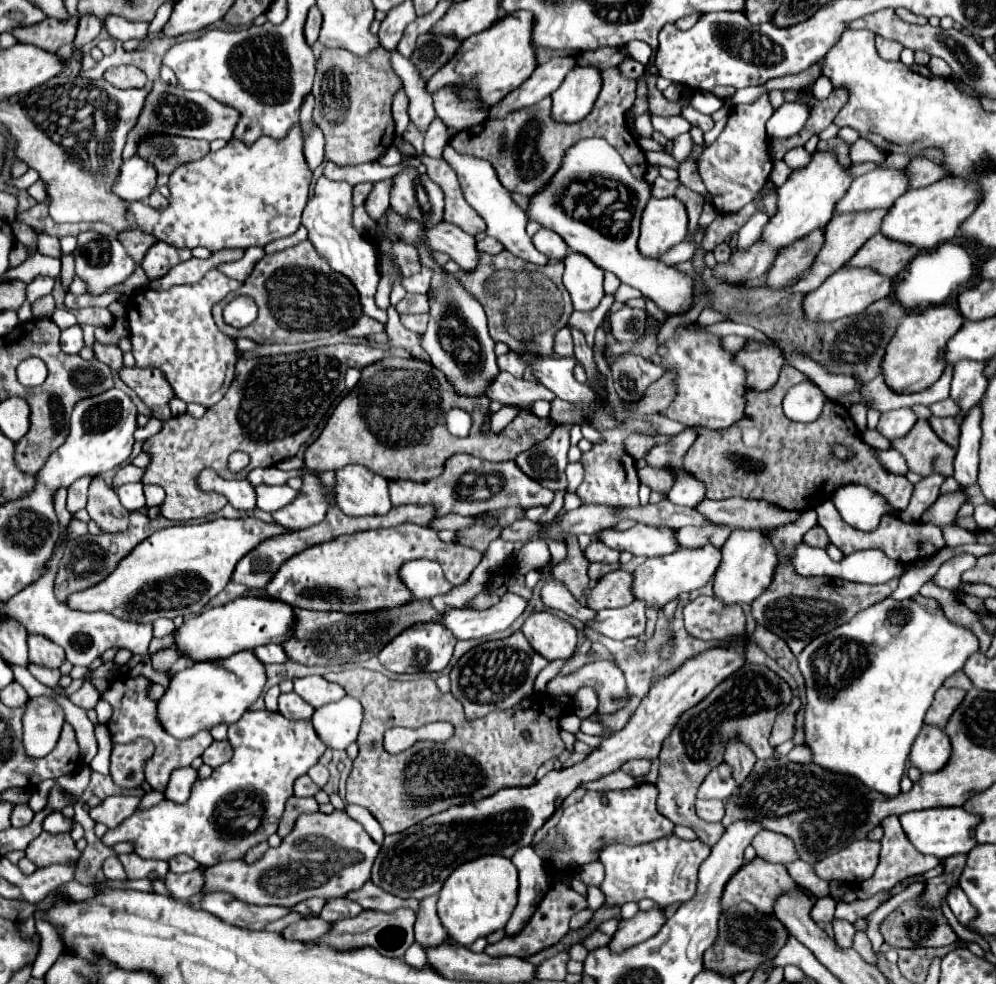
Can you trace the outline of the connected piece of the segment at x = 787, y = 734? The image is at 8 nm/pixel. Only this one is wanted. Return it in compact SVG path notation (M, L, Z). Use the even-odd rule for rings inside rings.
M794 698L778 716L776 716L776 722L772 726L772 734L770 734L770 746L778 746L786 740L792 738L794 734L794 714L796 710L800 708L800 700Z

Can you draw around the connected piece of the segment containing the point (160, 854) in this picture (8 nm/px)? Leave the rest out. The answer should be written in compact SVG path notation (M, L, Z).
M270 710L246 712L238 722L234 722L228 728L227 740L233 747L232 760L228 760L224 766L218 766L208 778L196 780L188 802L176 804L172 800L162 800L160 804L148 810L136 810L120 826L110 828L102 836L102 842L106 846L114 846L118 842L130 842L134 846L134 852L140 858L170 860L178 854L186 854L194 858L202 868L206 868L224 860L240 860L244 858L250 846L274 834L278 828L284 804L292 796L294 780L306 774L308 768L318 762L318 758L326 750L326 744L314 732L312 722L308 720L292 722L292 720L286 720L282 714L270 712Z

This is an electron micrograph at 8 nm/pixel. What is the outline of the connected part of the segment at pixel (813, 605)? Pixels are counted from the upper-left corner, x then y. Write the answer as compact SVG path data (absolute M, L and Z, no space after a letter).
M806 510L800 514L798 522L792 522L788 526L778 526L776 530L760 530L772 542L780 558L780 566L776 568L774 580L768 586L768 590L752 604L752 616L756 618L758 624L766 626L770 632L786 640L794 656L798 656L800 650L804 650L804 646L812 642L812 638L818 638L820 634L826 634L828 630L834 630L836 626L850 622L852 616L856 616L860 610L866 610L868 606L888 598L900 582L900 578L894 578L892 582L870 586L870 584L844 582L840 578L824 578L824 576L804 578L796 574L796 570L792 570L790 556L794 554L796 546L802 544L802 536L816 524L818 524L816 512Z

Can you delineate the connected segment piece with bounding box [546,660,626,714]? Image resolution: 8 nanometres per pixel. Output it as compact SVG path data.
M614 660L590 662L568 676L556 676L546 684L546 692L552 696L574 696L580 686L592 686L596 690L600 698L600 714L614 714L626 702L624 674Z

